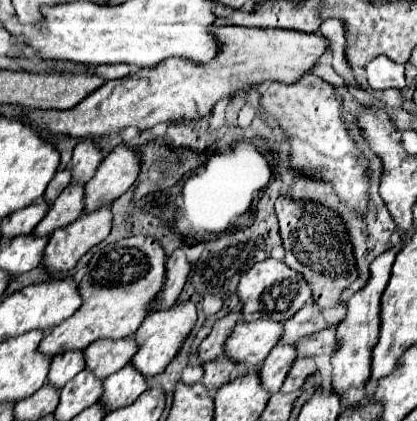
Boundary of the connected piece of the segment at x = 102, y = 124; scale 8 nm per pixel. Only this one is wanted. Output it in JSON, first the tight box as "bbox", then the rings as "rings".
{"bbox":[27,26,327,136],"rings":[[[215,26],[211,28],[211,34],[215,36],[219,44],[219,52],[213,60],[207,64],[193,64],[193,60],[183,58],[167,58],[157,66],[151,68],[139,68],[133,70],[127,78],[109,80],[99,88],[99,92],[93,92],[83,100],[83,104],[77,104],[71,110],[31,110],[27,118],[37,124],[41,130],[43,126],[53,134],[69,134],[69,136],[105,136],[121,132],[127,126],[137,126],[139,130],[153,128],[159,122],[177,120],[179,116],[183,120],[197,120],[211,112],[217,100],[235,94],[245,92],[247,88],[257,88],[263,82],[285,82],[293,84],[299,80],[303,72],[309,72],[313,64],[327,52],[327,40],[321,34],[305,34],[305,32],[283,32],[279,28],[243,28],[243,26]]]}

